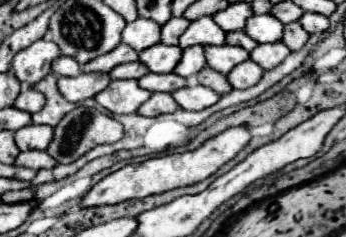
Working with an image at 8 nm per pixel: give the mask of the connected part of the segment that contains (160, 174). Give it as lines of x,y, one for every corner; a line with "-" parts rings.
237,126
237,128
227,128
225,132
217,134
215,138
207,140
201,148
193,152
183,152
183,154
169,154
161,158
149,158
139,164
127,164
121,170
109,174
103,178
99,184
95,184
79,202
81,208
97,208
97,206
109,206
109,204
119,204
127,200
137,200
145,198
151,194
161,194
167,190
183,188
189,184
197,184
211,174
215,174
225,162
229,162
243,146
249,142
249,128
247,126

